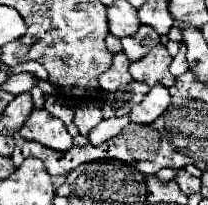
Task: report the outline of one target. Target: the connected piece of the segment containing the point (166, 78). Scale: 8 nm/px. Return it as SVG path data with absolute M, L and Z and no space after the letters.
M157 44L143 60L131 62L129 72L133 76L133 80L145 82L147 86L167 86L171 88L175 84L175 76L169 72L169 64L171 64L171 54L167 52L167 48L163 44Z

